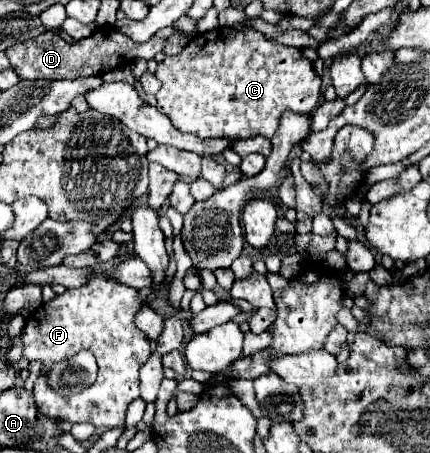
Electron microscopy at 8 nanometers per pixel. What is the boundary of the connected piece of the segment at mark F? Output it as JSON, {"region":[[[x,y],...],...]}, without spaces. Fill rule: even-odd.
{"region":[[[96,276],[86,286],[70,288],[54,300],[42,304],[34,316],[28,318],[22,334],[26,344],[24,356],[28,360],[44,362],[44,372],[34,384],[34,398],[42,414],[70,424],[92,422],[98,428],[124,428],[128,404],[140,398],[138,370],[152,354],[148,338],[134,326],[134,314],[140,310],[140,306],[142,302],[138,300],[138,292],[134,288]],[[82,348],[94,352],[100,366],[98,380],[84,388],[82,394],[74,394],[64,400],[50,388],[46,368],[66,356],[80,352]]]}

